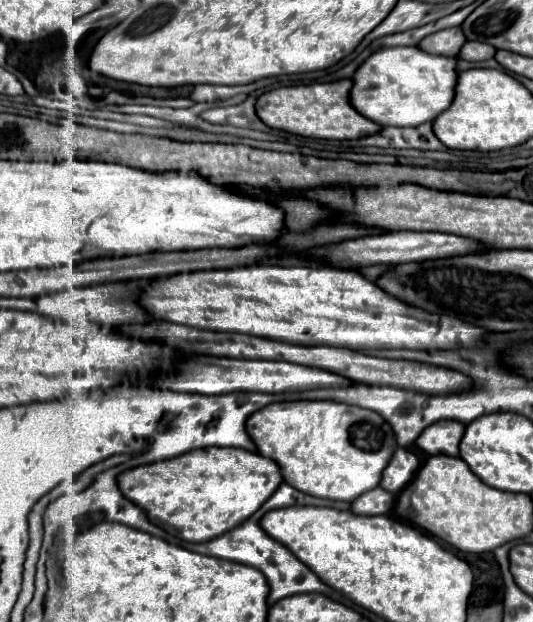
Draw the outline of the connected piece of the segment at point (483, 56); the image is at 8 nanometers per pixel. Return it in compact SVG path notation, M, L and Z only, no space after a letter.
M466 41L464 47L460 49L460 59L464 61L488 61L492 59L496 53L496 49L488 43L480 43L480 41Z

